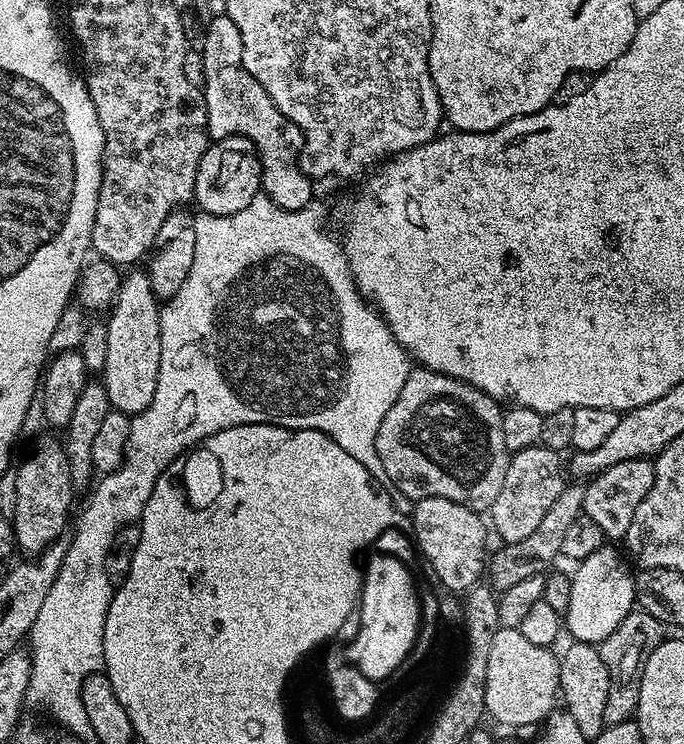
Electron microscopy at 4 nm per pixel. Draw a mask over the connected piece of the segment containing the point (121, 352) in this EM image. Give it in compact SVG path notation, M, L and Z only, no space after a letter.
M147 271L132 272L120 282L120 291L116 293L111 305L112 317L107 317L109 342L107 343L106 364L102 373L102 383L108 392L109 405L117 412L135 414L146 410L154 402L154 390L158 386L158 366L162 362L162 338L160 337L160 309L156 296L152 293Z

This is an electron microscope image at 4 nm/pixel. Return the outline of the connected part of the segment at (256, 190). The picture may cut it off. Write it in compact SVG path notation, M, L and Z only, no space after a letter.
M227 136L209 143L200 159L196 179L195 203L200 203L199 211L210 216L229 216L246 210L254 197L261 195L260 156L254 142L245 136Z

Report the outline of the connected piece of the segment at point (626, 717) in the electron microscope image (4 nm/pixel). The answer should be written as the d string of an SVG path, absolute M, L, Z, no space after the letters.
M633 610L626 614L609 637L598 644L602 660L609 675L609 693L606 699L605 725L626 723L636 714L638 694L642 690L644 664L654 650L666 639L666 626L650 614Z

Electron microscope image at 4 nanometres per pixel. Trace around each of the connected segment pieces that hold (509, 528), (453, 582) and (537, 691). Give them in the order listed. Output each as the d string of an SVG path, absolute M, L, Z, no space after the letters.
M541 443L511 453L506 466L506 478L502 478L502 490L498 490L498 498L494 498L490 509L490 524L494 532L496 527L500 540L505 544L529 537L541 525L550 506L557 502L565 485L566 468L561 453Z
M422 498L415 501L413 508L416 509L411 509L410 515L414 526L414 539L426 564L428 560L427 567L430 572L432 567L431 575L436 575L450 591L461 594L481 583L486 572L484 543L488 540L489 532L485 517L472 508L450 502L450 498Z
M501 626L497 630L494 642L490 642L490 662L486 662L484 707L489 717L520 728L523 724L539 725L554 711L560 696L560 661L552 651L530 642L519 628Z

